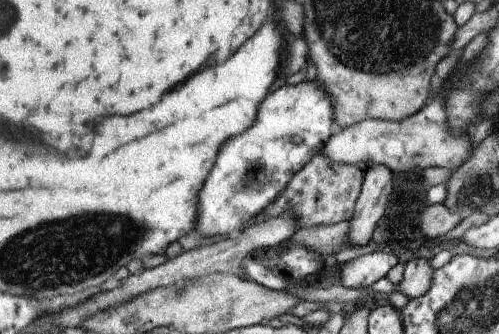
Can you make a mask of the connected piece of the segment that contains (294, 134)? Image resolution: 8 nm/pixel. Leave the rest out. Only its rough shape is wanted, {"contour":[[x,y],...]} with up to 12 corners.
{"contour":[[318,81],[270,93],[200,193],[238,235],[342,131]]}

